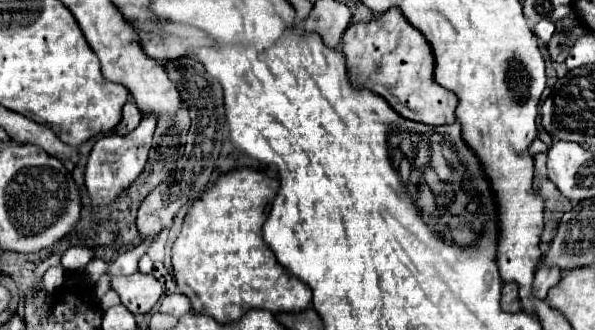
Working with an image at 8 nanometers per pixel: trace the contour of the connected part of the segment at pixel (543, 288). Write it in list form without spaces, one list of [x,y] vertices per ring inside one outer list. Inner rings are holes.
[[[542,264],[536,272],[534,278],[534,296],[536,298],[546,298],[546,292],[562,278],[562,270],[558,266],[548,266]]]

